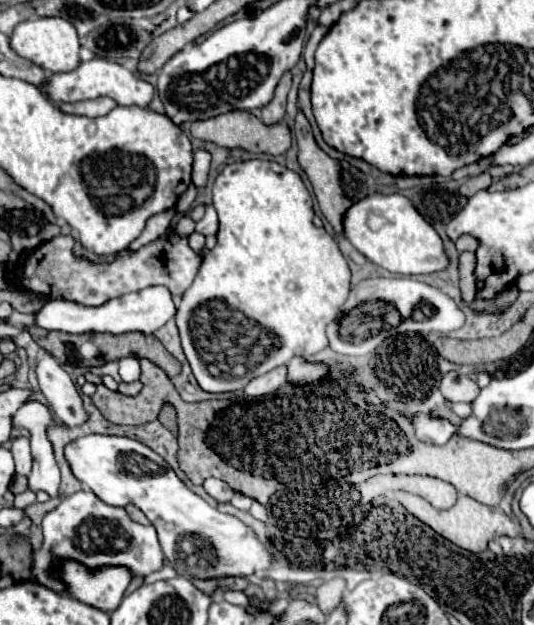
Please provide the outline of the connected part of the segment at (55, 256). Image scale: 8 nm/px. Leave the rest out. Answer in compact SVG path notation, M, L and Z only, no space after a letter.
M175 231L141 247L135 253L123 251L119 259L109 265L93 265L85 259L75 257L71 249L73 237L59 235L31 251L23 261L23 275L19 277L21 287L47 299L75 299L81 305L103 305L109 299L151 285L165 285L173 295L183 295L185 289L193 283L201 265L201 257L187 245L187 239L181 239Z

